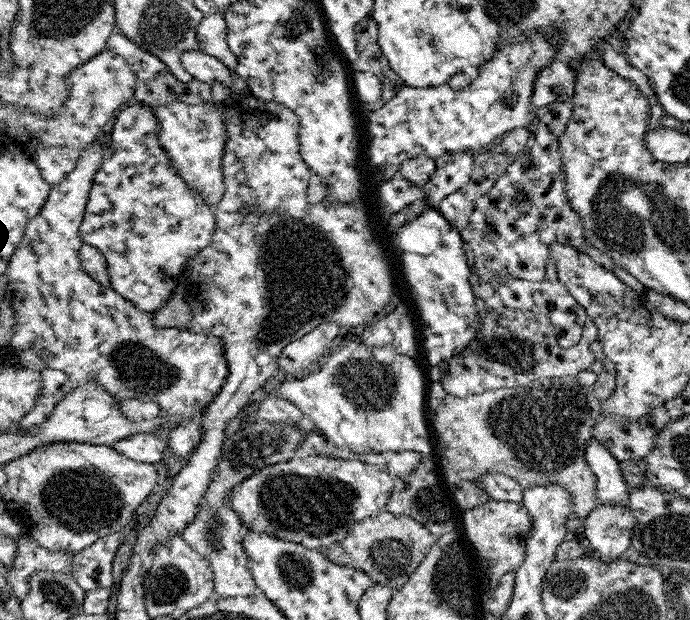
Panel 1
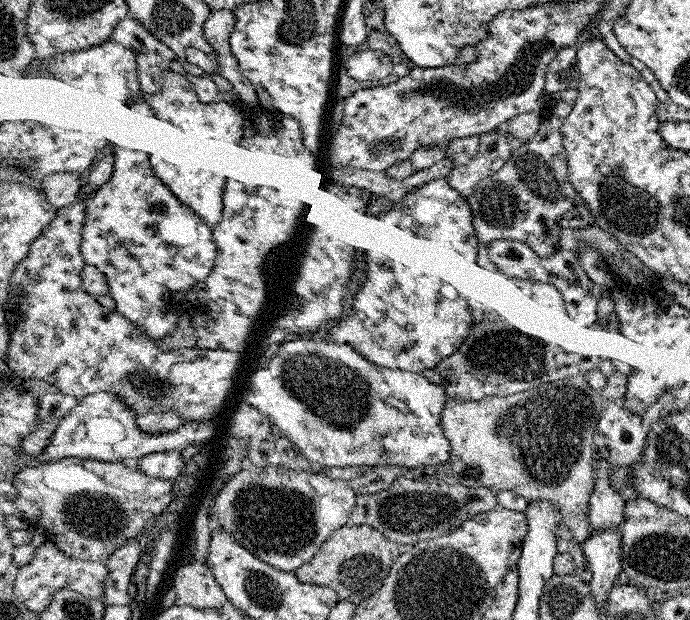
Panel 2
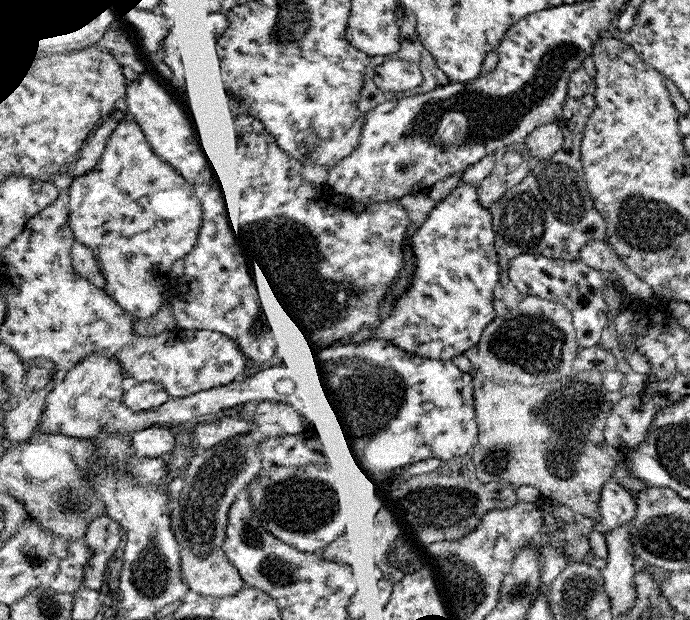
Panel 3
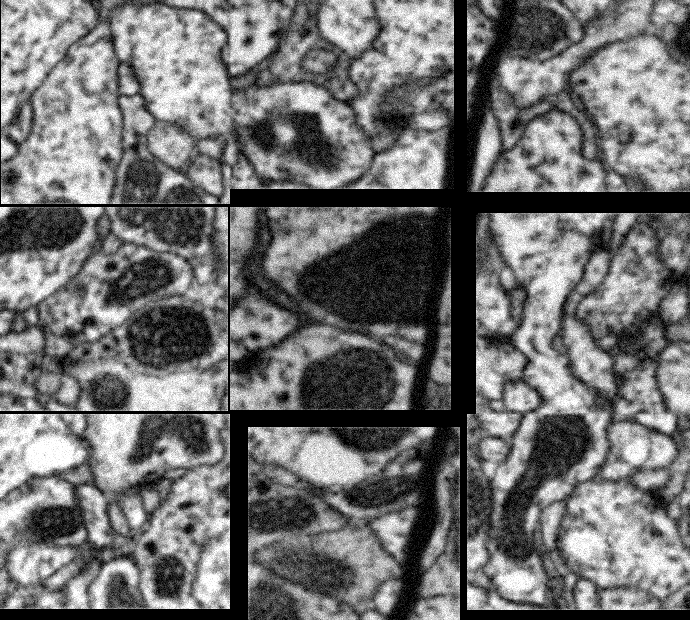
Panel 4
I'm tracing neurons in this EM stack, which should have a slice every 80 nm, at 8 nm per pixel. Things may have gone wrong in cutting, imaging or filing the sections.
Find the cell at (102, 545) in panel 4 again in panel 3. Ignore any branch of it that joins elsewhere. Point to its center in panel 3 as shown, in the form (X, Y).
(617, 506)

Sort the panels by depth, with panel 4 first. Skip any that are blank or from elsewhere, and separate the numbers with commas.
4, 3, 2, 1

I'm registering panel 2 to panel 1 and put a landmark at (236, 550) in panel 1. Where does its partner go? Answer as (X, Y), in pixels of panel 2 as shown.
(203, 564)

